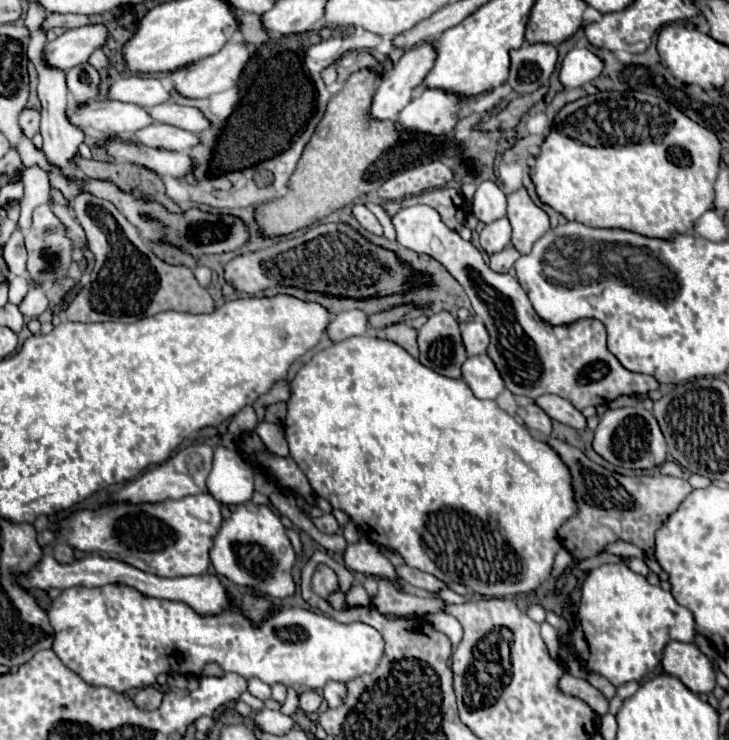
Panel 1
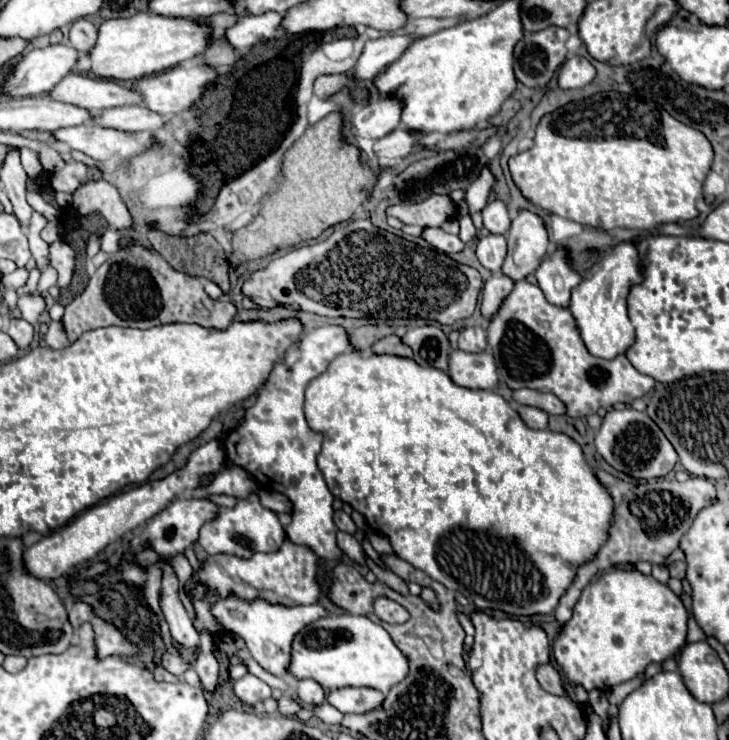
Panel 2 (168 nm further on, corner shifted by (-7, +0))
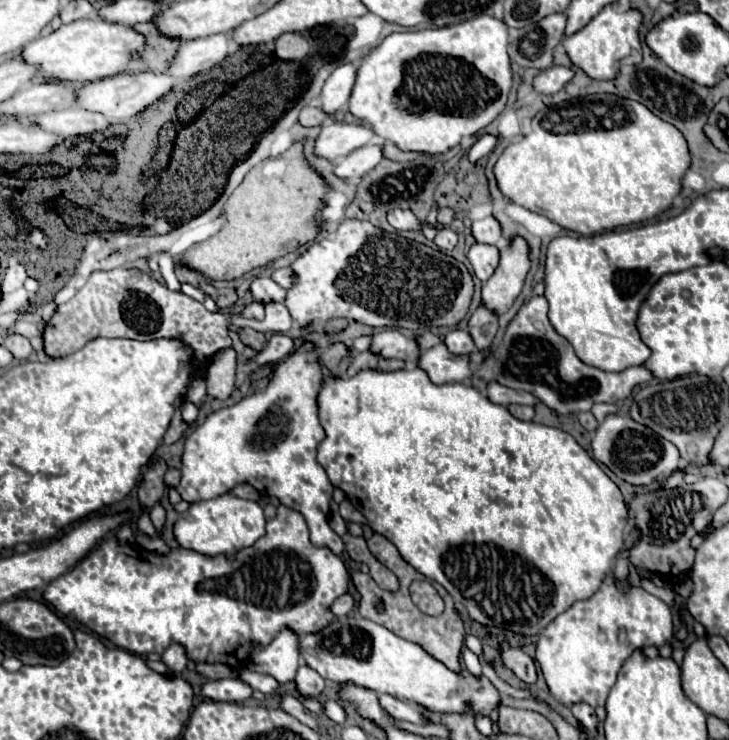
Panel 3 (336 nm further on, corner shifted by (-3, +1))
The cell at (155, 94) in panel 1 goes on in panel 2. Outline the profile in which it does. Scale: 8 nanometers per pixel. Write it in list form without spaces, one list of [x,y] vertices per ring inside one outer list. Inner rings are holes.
[[[75,72],[67,74],[57,84],[49,92],[49,98],[63,104],[73,104],[77,108],[85,108],[89,112],[99,112],[113,106],[129,106],[139,102],[139,96],[135,96],[135,100],[127,96],[125,84],[117,84],[113,80],[89,78]]]

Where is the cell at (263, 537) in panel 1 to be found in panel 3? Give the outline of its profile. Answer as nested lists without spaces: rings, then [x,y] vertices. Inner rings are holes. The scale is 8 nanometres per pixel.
[[[219,495],[209,501],[199,501],[183,513],[181,521],[175,525],[175,537],[181,547],[193,549],[203,555],[237,553],[243,547],[251,547],[257,539],[265,535],[265,515],[255,501],[239,499],[233,495]]]

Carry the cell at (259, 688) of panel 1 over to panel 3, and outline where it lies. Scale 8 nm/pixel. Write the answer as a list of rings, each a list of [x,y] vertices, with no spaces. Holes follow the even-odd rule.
[[[239,677],[209,681],[203,685],[201,693],[213,701],[227,701],[227,703],[239,703],[239,705],[253,699],[251,685],[247,685]]]

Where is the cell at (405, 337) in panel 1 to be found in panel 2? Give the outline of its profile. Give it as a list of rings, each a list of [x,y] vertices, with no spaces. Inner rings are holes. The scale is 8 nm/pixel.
[[[387,336],[387,338],[381,338],[379,342],[373,344],[373,352],[375,354],[393,354],[393,356],[403,356],[403,358],[411,358],[413,352],[411,348],[407,348],[399,336]]]

